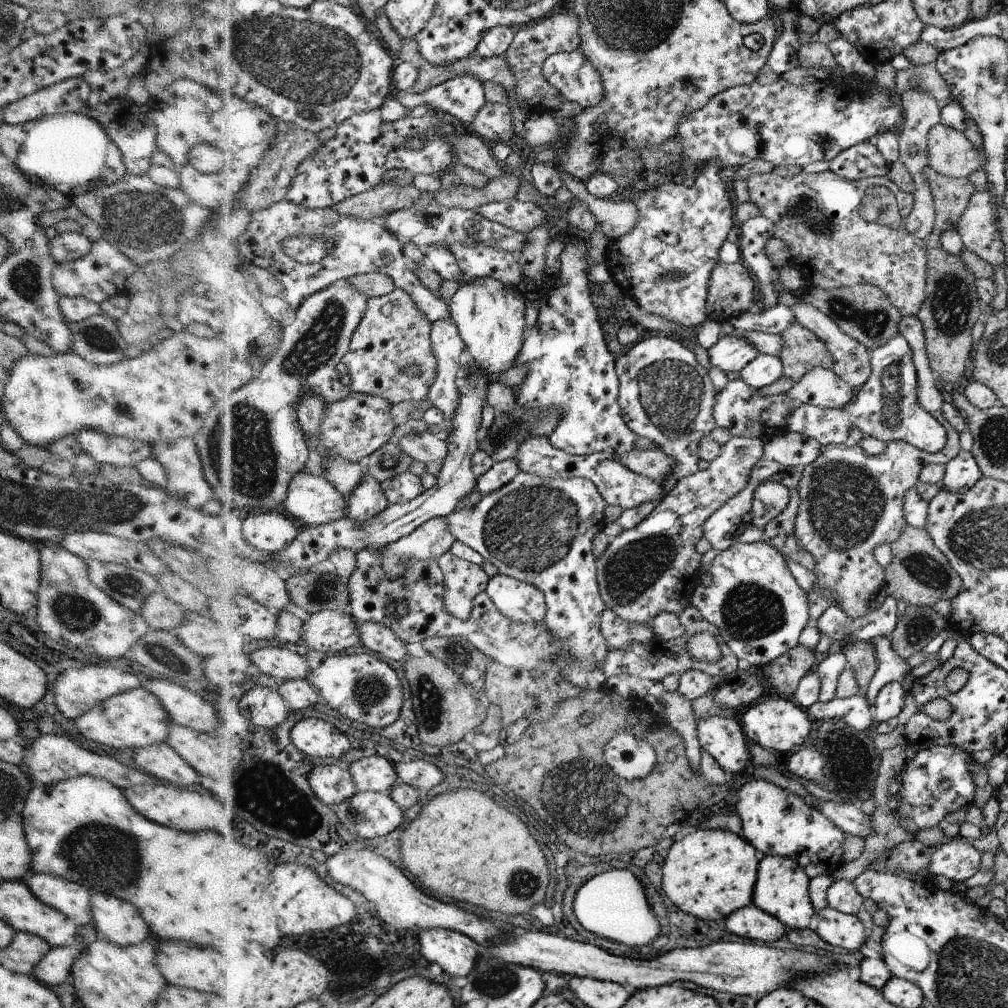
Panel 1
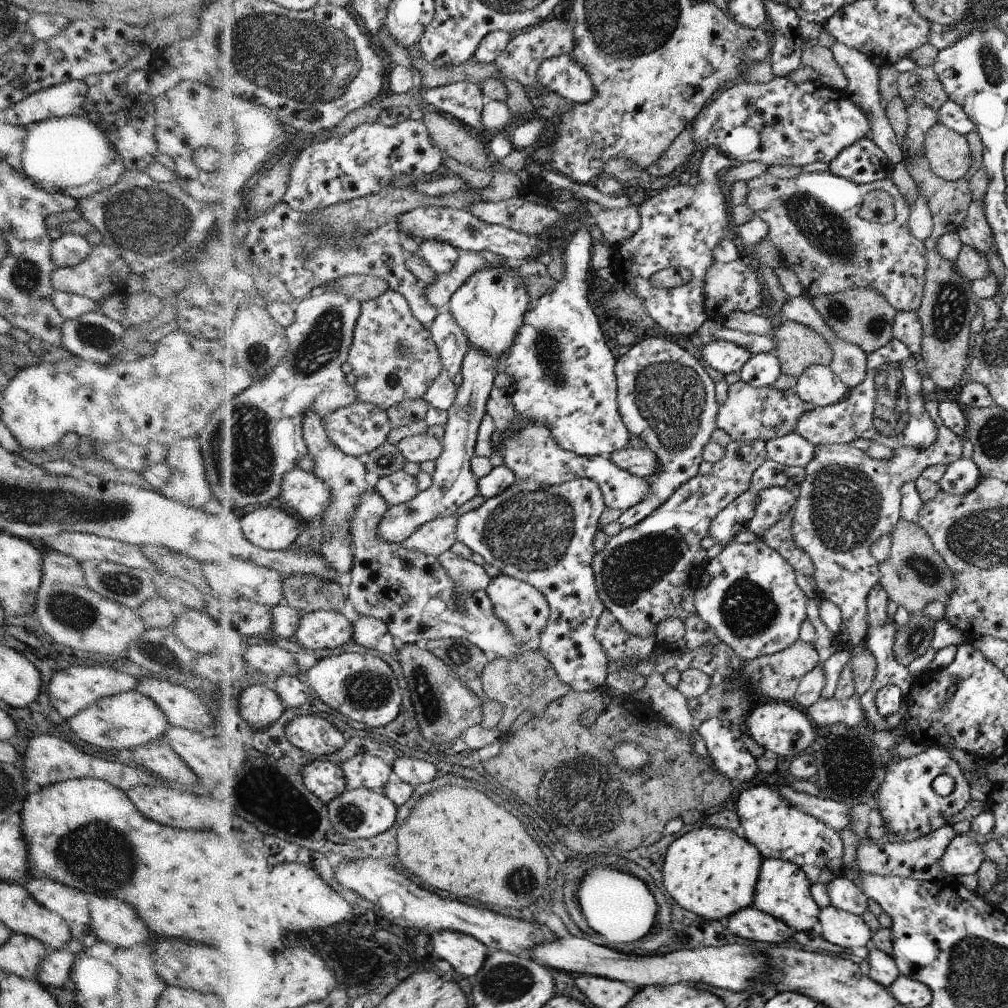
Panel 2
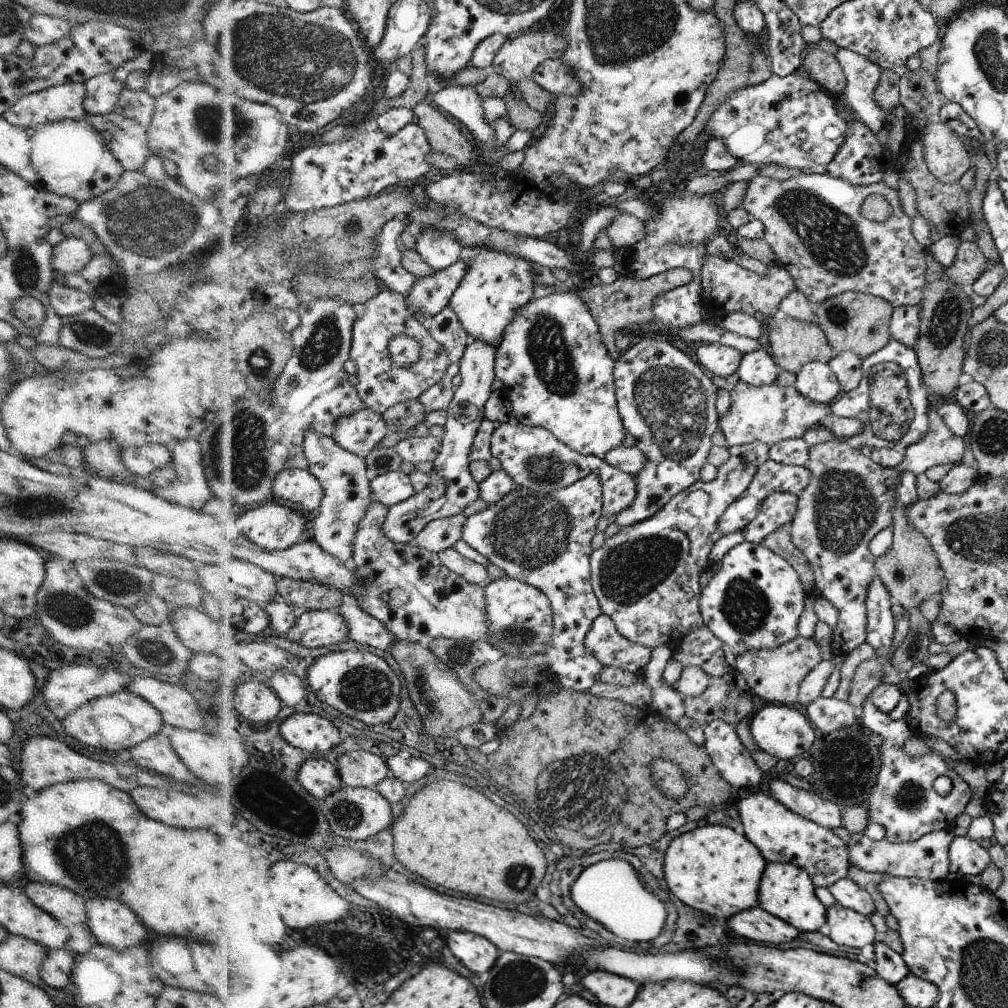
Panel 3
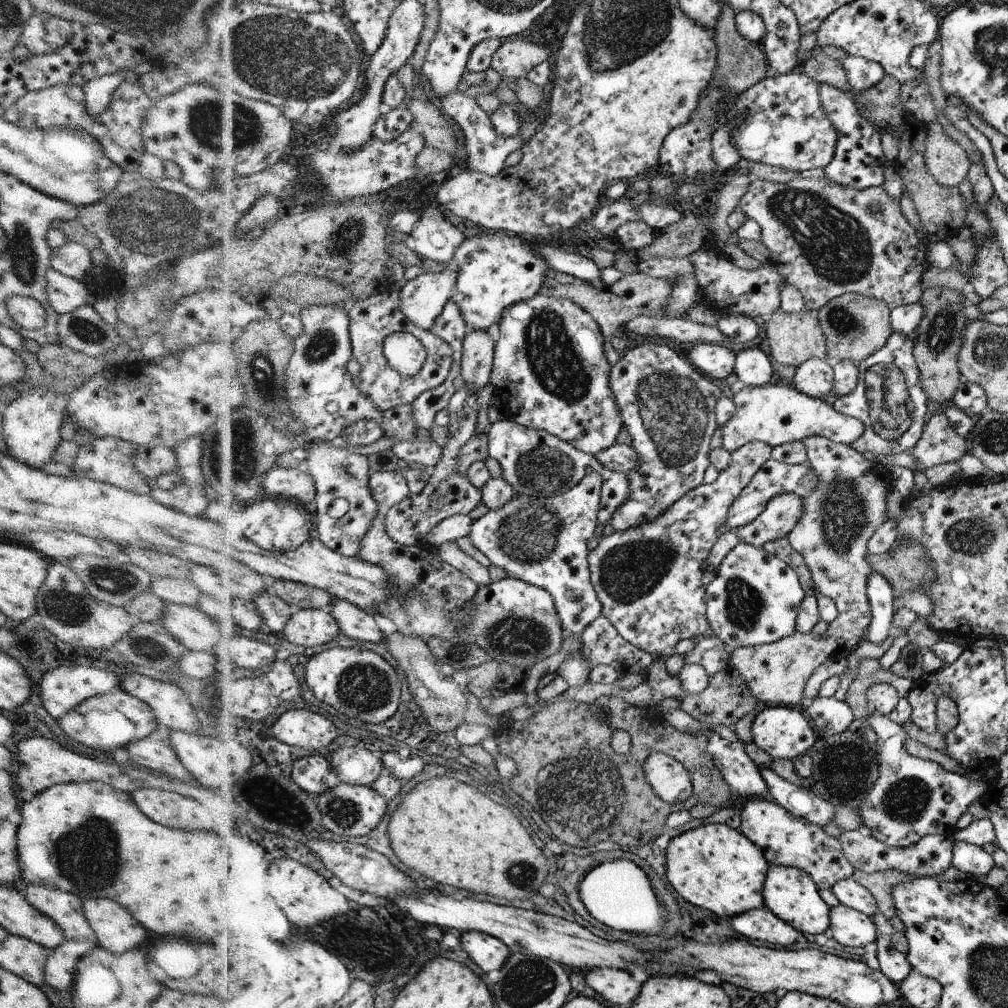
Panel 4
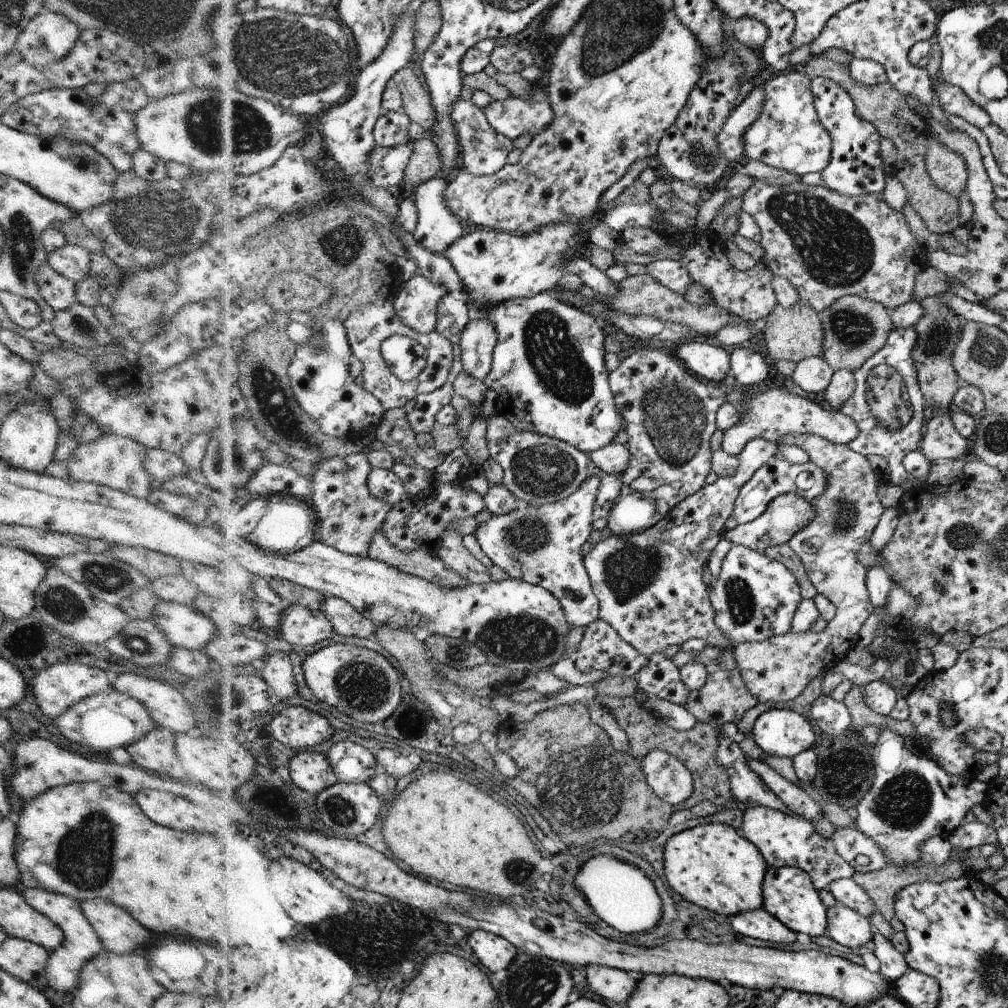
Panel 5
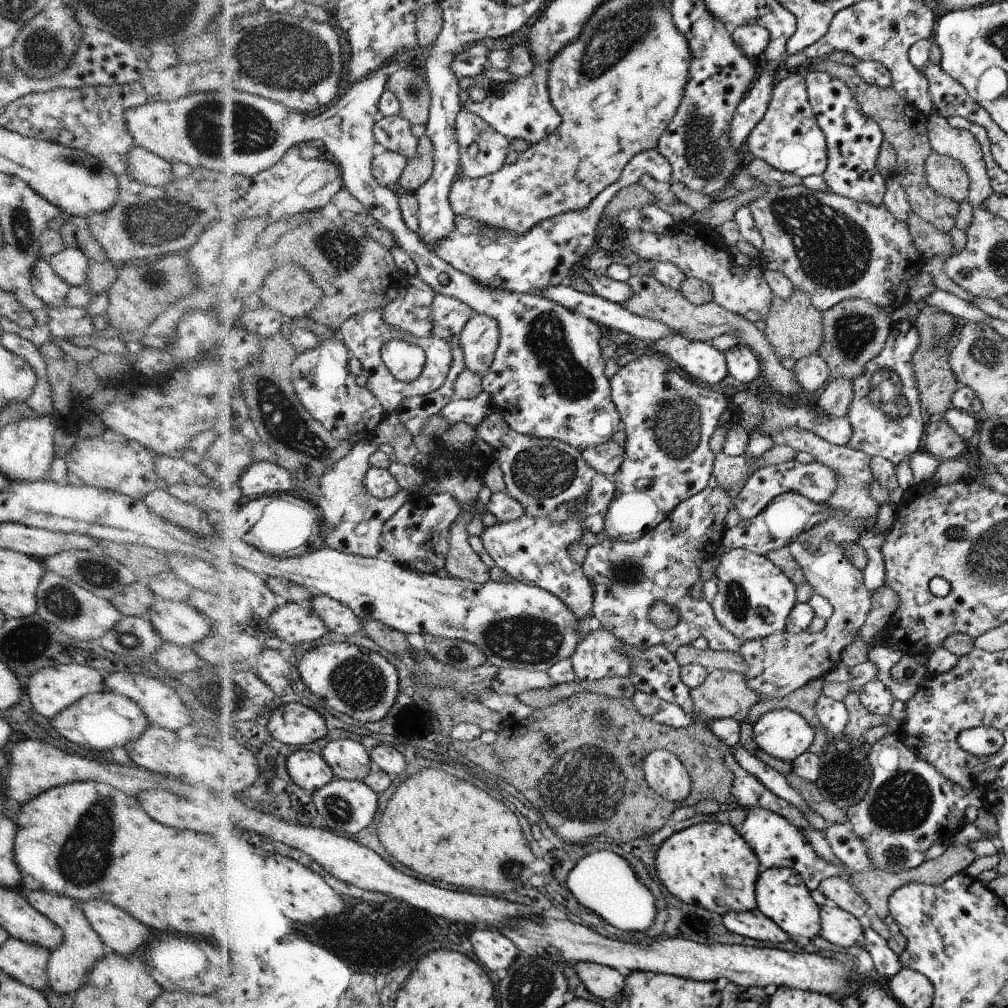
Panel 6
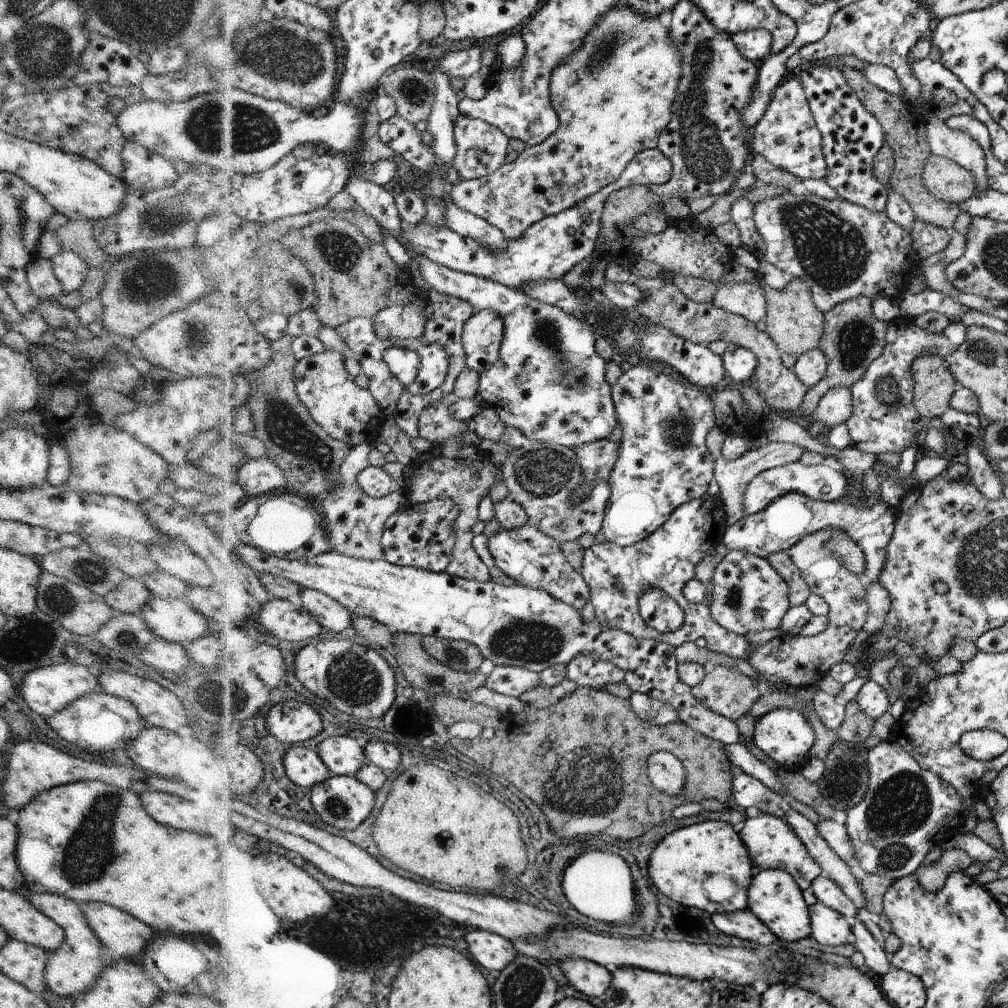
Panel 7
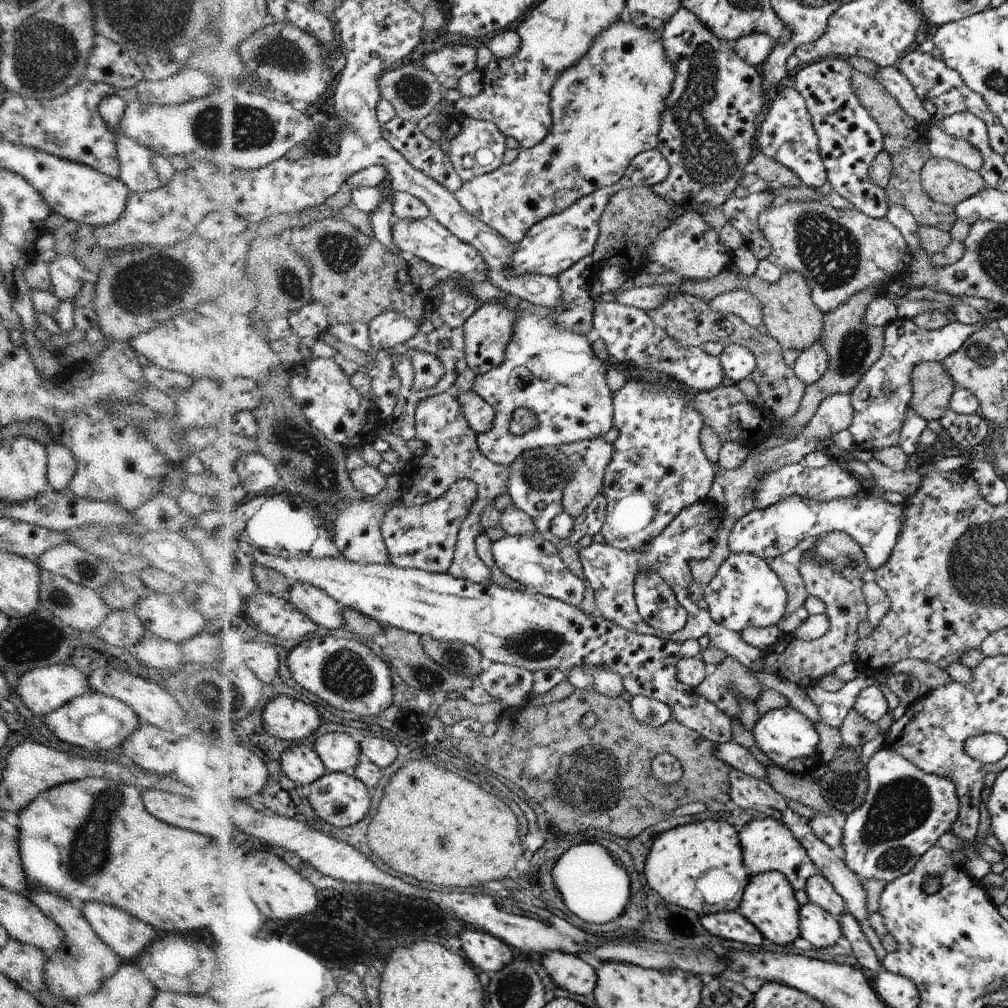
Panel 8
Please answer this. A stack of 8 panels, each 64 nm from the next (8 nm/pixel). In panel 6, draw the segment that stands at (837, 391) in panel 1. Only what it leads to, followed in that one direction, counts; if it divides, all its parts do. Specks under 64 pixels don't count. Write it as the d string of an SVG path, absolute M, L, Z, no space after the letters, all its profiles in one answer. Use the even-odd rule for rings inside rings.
M819 353L800 358L793 368L798 384L806 392L819 392L829 381L829 365Z

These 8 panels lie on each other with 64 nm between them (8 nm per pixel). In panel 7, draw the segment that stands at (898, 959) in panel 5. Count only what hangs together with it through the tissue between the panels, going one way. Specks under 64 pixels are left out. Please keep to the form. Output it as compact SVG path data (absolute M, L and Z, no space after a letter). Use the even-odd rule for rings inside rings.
M856 920L856 922L850 923L850 926L853 926L854 938L856 938L853 943L854 948L863 955L865 969L876 978L886 974L892 968L887 957L888 952L876 942L876 938L868 932L864 923Z

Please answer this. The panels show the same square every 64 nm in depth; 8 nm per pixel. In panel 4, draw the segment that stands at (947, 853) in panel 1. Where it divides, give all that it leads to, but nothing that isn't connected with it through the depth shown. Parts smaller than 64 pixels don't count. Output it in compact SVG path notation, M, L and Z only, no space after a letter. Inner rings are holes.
M953 841L951 866L968 876L978 876L988 874L995 865L992 855L985 852L981 846Z

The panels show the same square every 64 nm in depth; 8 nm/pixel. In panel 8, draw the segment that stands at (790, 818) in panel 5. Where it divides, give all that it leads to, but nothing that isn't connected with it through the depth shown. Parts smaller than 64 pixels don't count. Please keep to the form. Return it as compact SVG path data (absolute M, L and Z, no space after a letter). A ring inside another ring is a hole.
M757 817L741 828L741 846L744 848L745 865L750 876L768 871L781 871L792 883L794 890L805 890L810 877L817 874L817 866L808 851L798 842L793 831L783 822L772 817Z

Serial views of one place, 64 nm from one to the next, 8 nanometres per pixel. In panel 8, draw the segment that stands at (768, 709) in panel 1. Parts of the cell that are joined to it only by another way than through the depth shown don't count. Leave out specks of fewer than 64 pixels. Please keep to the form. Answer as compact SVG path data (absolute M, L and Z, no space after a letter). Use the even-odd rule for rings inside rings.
M786 706L761 716L753 728L753 734L758 748L771 760L772 764L793 772L800 776L814 774L814 771L822 764L822 758L816 758L816 746L818 746L818 732L814 730L814 724L800 716L797 708Z

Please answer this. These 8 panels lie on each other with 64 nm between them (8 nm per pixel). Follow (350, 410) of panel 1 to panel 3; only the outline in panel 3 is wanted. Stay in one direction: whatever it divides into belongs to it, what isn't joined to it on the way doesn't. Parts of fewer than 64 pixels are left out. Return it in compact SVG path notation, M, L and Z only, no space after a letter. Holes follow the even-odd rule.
M366 407L358 413L343 417L331 436L345 450L366 455L380 446L390 432L385 416Z

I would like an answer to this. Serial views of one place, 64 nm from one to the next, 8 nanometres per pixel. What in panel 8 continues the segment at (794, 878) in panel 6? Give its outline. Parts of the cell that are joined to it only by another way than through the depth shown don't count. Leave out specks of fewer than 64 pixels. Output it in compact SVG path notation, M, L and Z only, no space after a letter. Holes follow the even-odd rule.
M768 871L751 876L738 910L761 930L766 940L784 946L801 937L801 905L789 878L781 871Z

